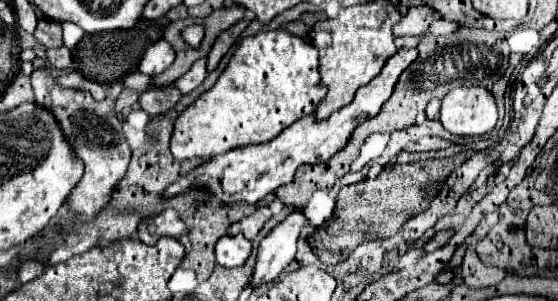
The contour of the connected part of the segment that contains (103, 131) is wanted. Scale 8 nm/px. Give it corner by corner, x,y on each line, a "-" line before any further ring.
46,68
34,70
30,78
32,78
34,94
36,94
36,104
54,114
72,152
84,162
84,176
66,200
66,204
74,212
72,228
78,228
82,224
92,222
110,204
118,182
128,172
132,150
130,150
130,144
122,132
120,118
108,102
104,102
104,100
96,102
90,96
90,92
70,90
70,88
62,88
58,84
54,84
54,80
52,80
54,76

